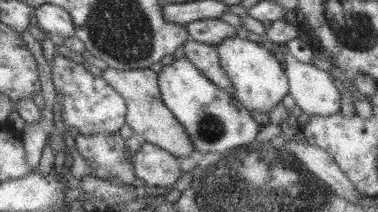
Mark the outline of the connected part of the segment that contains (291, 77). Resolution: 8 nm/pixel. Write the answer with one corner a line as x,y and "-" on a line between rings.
282,44
284,51
284,71
287,75
287,83
289,86
288,94
290,94
302,112
307,115
321,115
327,116
336,114
339,111
341,94
338,93
338,89
334,87
332,83
331,75
326,71
322,70
322,64
317,62
304,64
294,58

